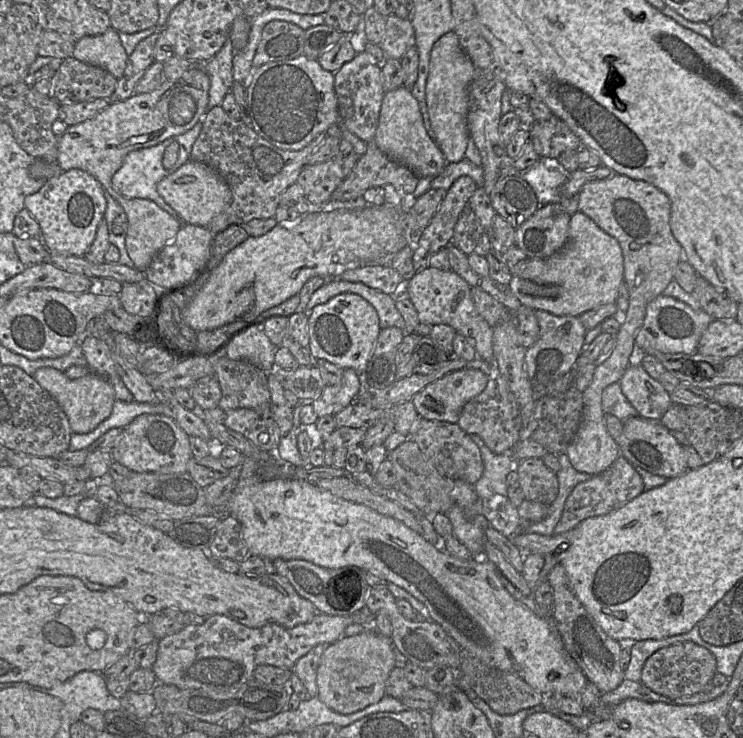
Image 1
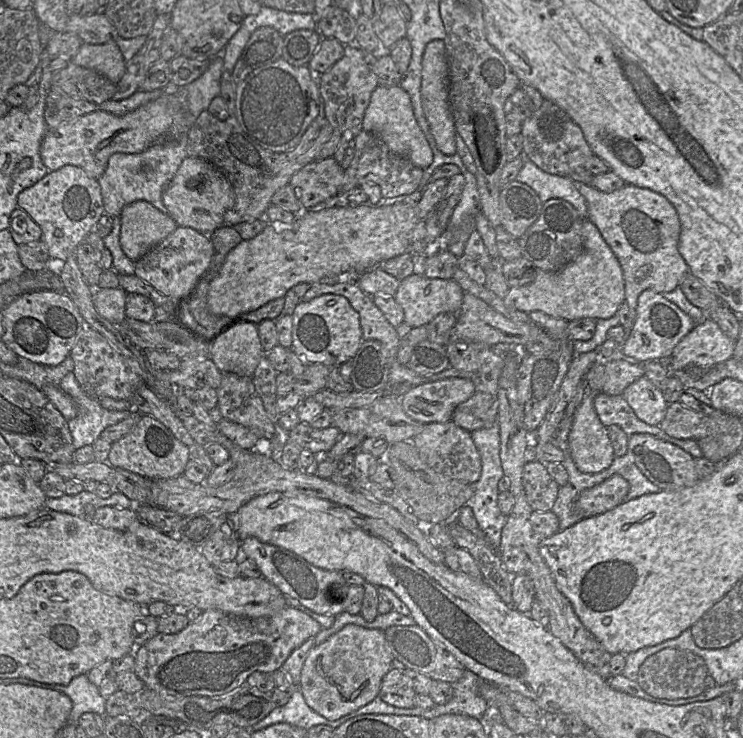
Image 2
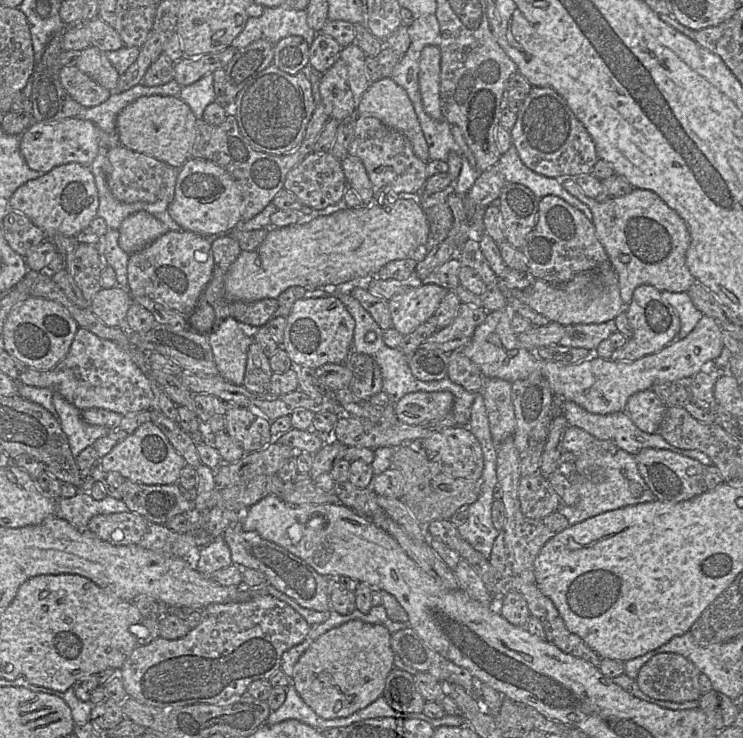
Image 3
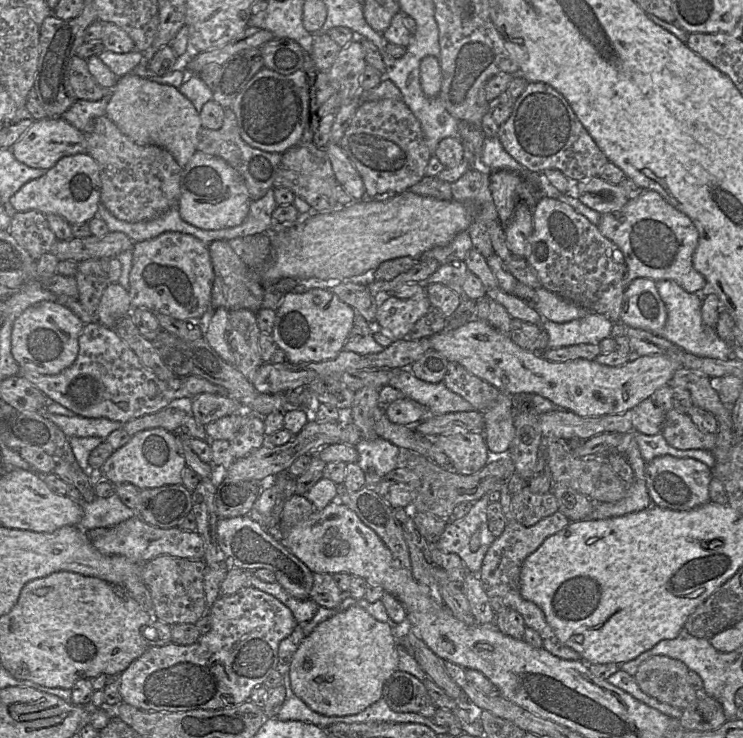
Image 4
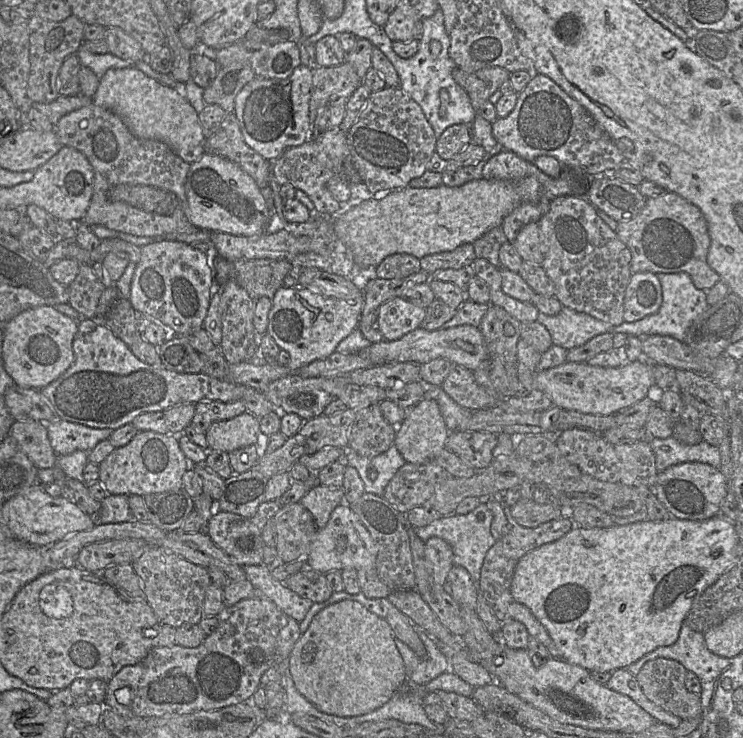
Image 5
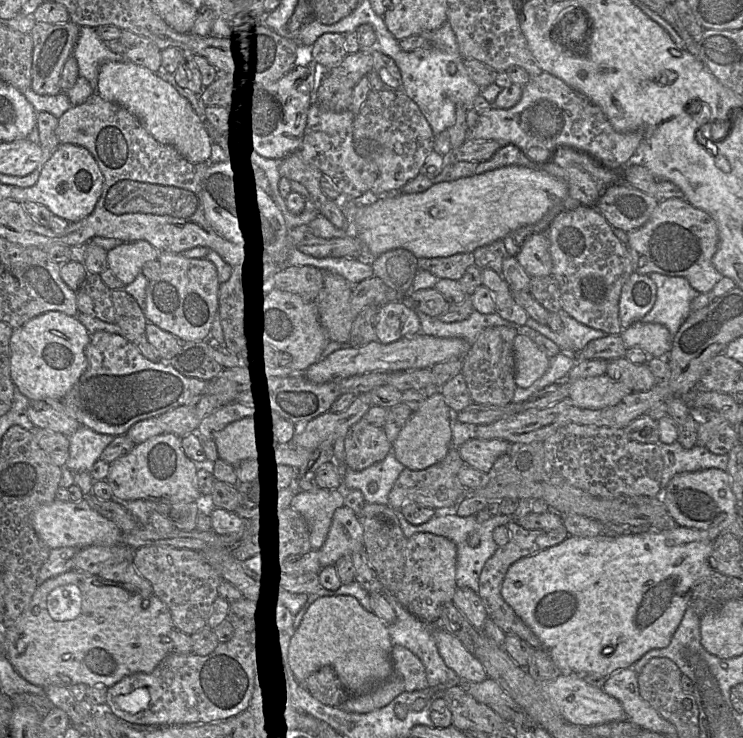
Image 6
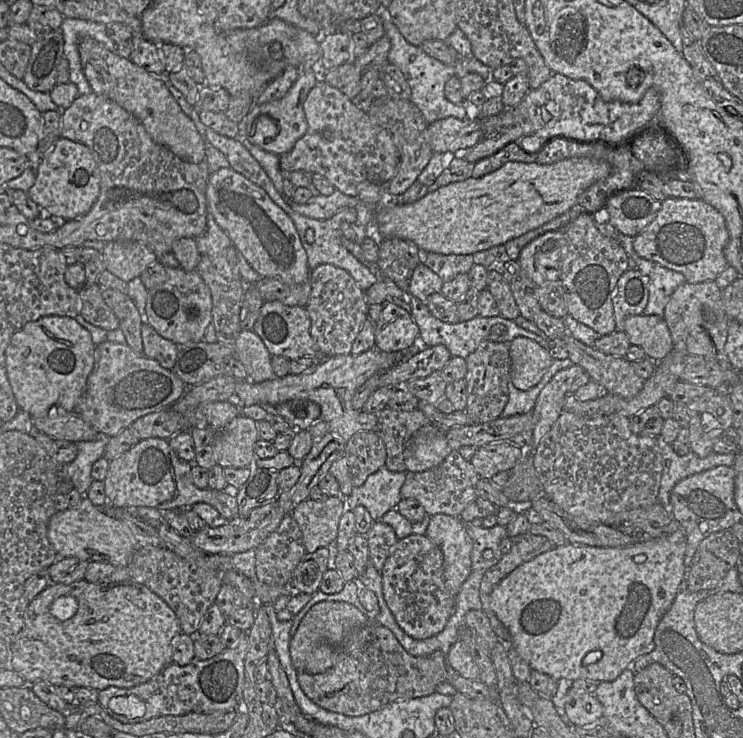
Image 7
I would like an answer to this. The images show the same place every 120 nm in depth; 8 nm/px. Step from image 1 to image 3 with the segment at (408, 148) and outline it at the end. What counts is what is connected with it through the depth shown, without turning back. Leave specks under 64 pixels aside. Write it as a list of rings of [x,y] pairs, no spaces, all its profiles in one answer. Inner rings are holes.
[[[384,77],[370,84],[357,108],[357,117],[375,117],[384,125],[402,133],[410,141],[414,154],[428,163],[429,148],[421,129],[413,104],[404,88],[399,86],[392,77]]]

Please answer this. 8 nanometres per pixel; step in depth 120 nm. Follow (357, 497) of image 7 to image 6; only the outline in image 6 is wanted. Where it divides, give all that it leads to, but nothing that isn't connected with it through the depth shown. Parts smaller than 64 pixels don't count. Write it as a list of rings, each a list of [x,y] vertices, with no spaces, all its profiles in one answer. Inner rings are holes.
[[[392,451],[382,461],[362,471],[344,465],[342,489],[360,490],[366,503],[387,505],[388,495],[404,468]]]

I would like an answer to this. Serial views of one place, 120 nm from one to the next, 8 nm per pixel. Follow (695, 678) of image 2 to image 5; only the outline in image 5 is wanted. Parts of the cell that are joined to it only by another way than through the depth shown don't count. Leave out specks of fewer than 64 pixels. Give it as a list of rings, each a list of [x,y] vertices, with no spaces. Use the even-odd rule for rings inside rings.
[[[658,657],[647,661],[635,676],[644,695],[655,705],[682,720],[702,717],[699,694],[689,692],[685,687],[688,670],[673,659]]]

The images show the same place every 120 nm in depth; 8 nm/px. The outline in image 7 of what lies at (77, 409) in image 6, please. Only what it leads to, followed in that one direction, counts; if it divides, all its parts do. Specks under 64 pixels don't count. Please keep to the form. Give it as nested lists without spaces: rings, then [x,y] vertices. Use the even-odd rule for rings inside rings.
[[[102,342],[95,346],[94,366],[88,376],[86,390],[78,400],[75,412],[95,428],[99,435],[113,437],[128,429],[137,419],[170,407],[189,388],[172,370],[163,368],[156,360],[137,354],[127,344]]]

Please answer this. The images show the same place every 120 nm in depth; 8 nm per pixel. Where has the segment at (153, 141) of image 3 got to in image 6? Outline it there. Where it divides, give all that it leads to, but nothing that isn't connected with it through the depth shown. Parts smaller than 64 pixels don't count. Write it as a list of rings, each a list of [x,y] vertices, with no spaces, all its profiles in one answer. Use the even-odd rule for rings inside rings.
[[[128,60],[106,61],[100,66],[95,92],[104,100],[126,108],[157,142],[172,146],[188,162],[208,161],[211,140],[204,125],[189,101],[156,73]]]

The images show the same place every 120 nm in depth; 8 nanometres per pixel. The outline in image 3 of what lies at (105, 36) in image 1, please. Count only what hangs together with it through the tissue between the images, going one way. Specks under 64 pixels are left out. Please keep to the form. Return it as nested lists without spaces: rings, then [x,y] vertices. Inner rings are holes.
[[[92,45],[81,51],[76,66],[100,86],[110,91],[114,90],[120,77],[106,53]]]

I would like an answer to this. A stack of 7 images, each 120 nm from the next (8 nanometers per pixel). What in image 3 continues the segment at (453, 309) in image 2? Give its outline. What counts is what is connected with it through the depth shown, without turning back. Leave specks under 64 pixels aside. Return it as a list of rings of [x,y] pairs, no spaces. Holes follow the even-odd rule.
[[[436,284],[408,287],[388,300],[392,327],[406,336],[432,317],[449,290]]]

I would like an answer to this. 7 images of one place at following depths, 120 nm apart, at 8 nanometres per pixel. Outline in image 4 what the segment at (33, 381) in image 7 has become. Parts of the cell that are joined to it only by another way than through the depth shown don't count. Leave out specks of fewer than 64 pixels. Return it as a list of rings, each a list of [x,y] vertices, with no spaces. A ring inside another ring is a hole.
[[[43,301],[27,308],[16,318],[11,331],[11,355],[19,368],[39,375],[52,375],[71,363],[78,352],[78,335],[82,323],[68,310]]]

